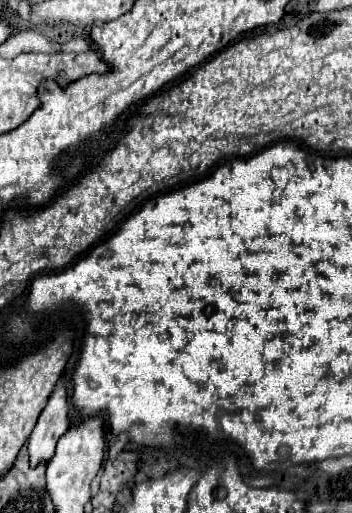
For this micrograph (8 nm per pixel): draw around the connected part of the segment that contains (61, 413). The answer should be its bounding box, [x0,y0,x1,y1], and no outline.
[29,382,69,466]

